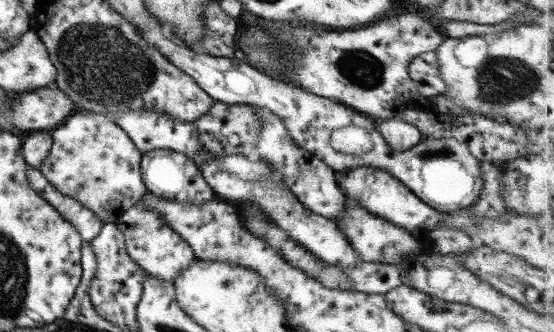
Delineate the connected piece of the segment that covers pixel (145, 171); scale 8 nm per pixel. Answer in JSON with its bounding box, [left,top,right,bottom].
[139,149,217,205]

